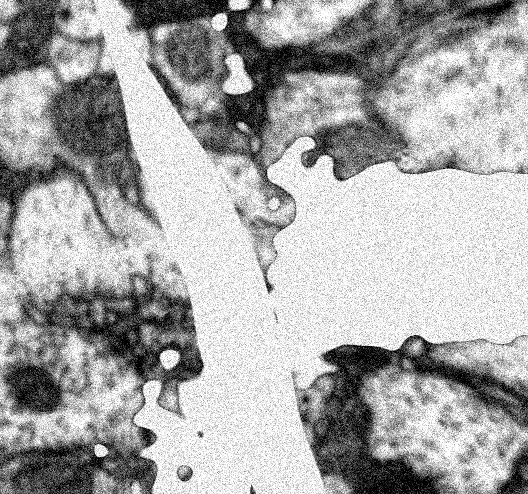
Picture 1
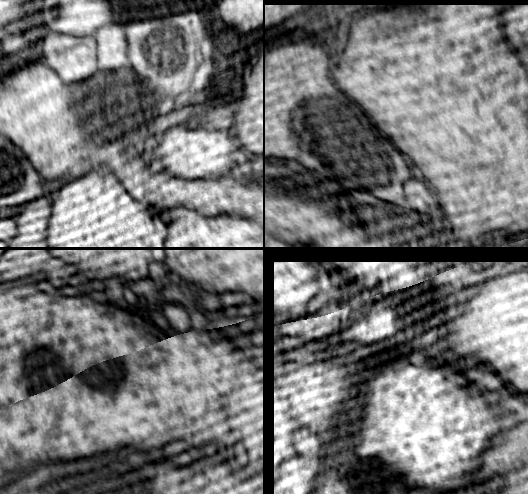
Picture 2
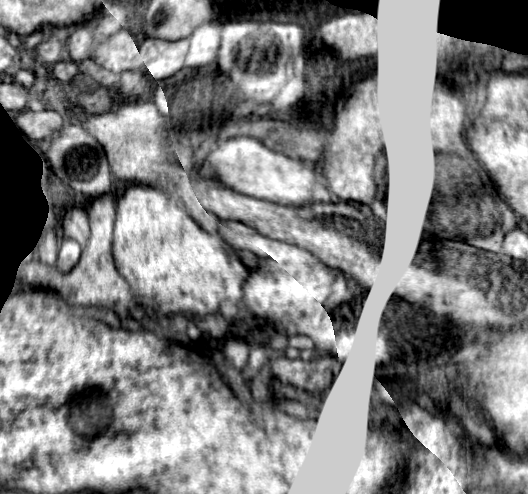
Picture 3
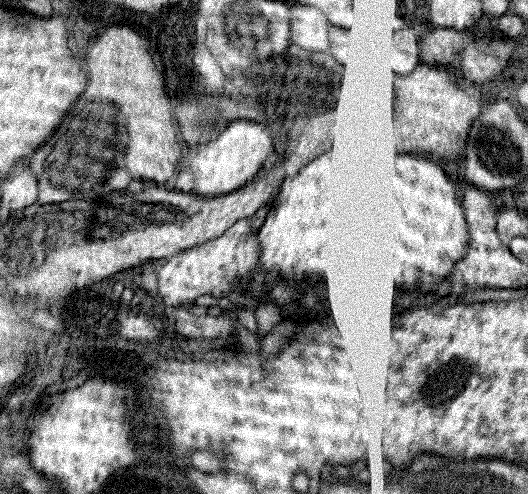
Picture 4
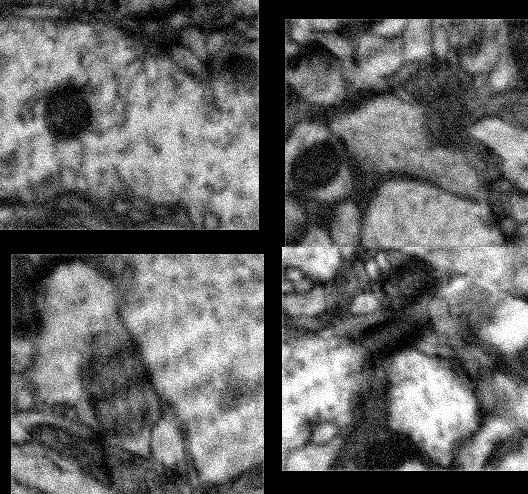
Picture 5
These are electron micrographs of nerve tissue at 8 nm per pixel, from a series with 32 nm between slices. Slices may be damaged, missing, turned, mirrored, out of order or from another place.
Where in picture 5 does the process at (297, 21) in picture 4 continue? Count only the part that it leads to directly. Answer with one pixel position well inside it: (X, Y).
(418, 38)

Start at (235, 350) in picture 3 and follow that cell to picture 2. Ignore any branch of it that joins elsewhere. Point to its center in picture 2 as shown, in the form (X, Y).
(178, 316)

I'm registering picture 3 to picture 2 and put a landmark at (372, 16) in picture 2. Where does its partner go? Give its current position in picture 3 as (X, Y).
(509, 79)

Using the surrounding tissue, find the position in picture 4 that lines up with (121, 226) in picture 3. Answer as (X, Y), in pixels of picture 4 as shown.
(455, 212)

